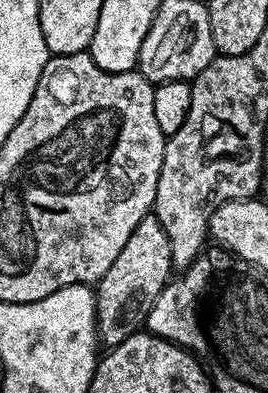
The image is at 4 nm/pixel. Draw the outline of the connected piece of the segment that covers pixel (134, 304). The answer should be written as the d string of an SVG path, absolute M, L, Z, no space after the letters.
M148 215L133 227L133 235L121 247L121 255L113 259L113 267L97 283L95 289L95 326L99 328L99 339L104 346L114 347L125 343L135 333L146 326L147 316L159 292L172 280L171 248L169 237L161 223L153 215Z

